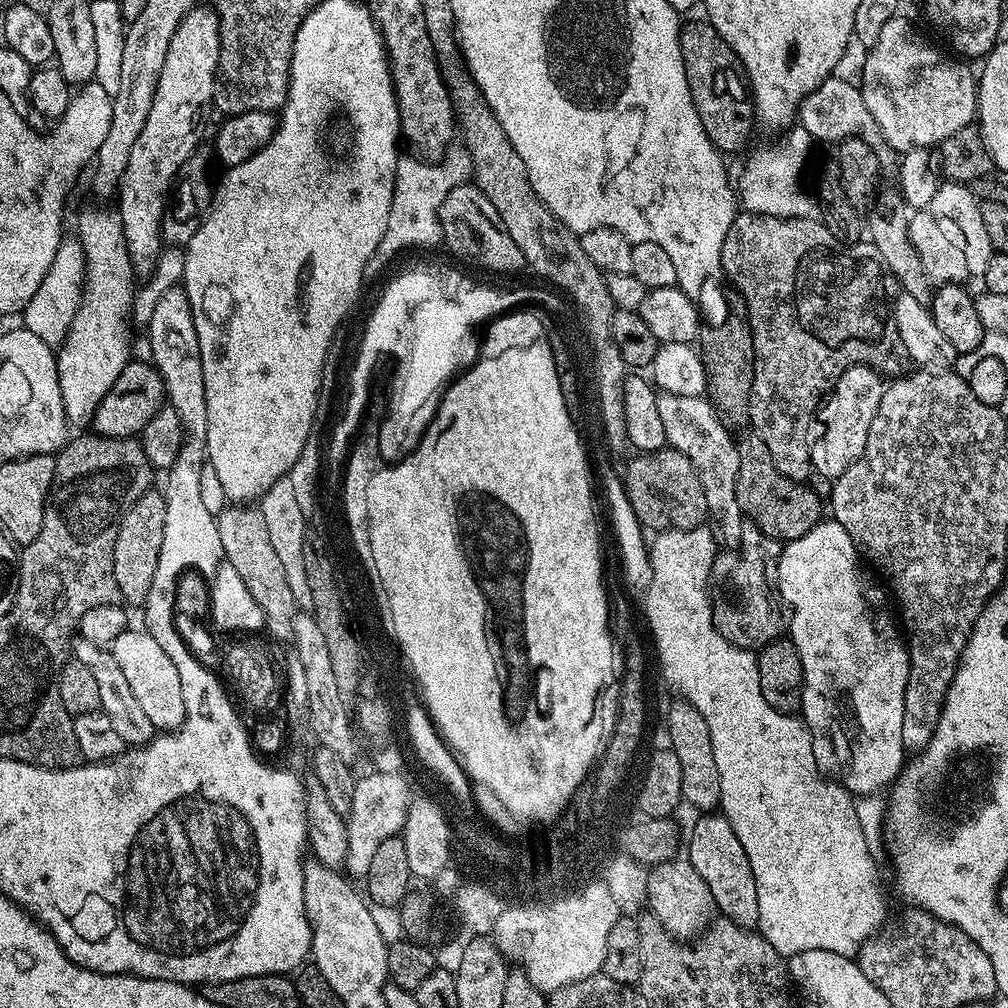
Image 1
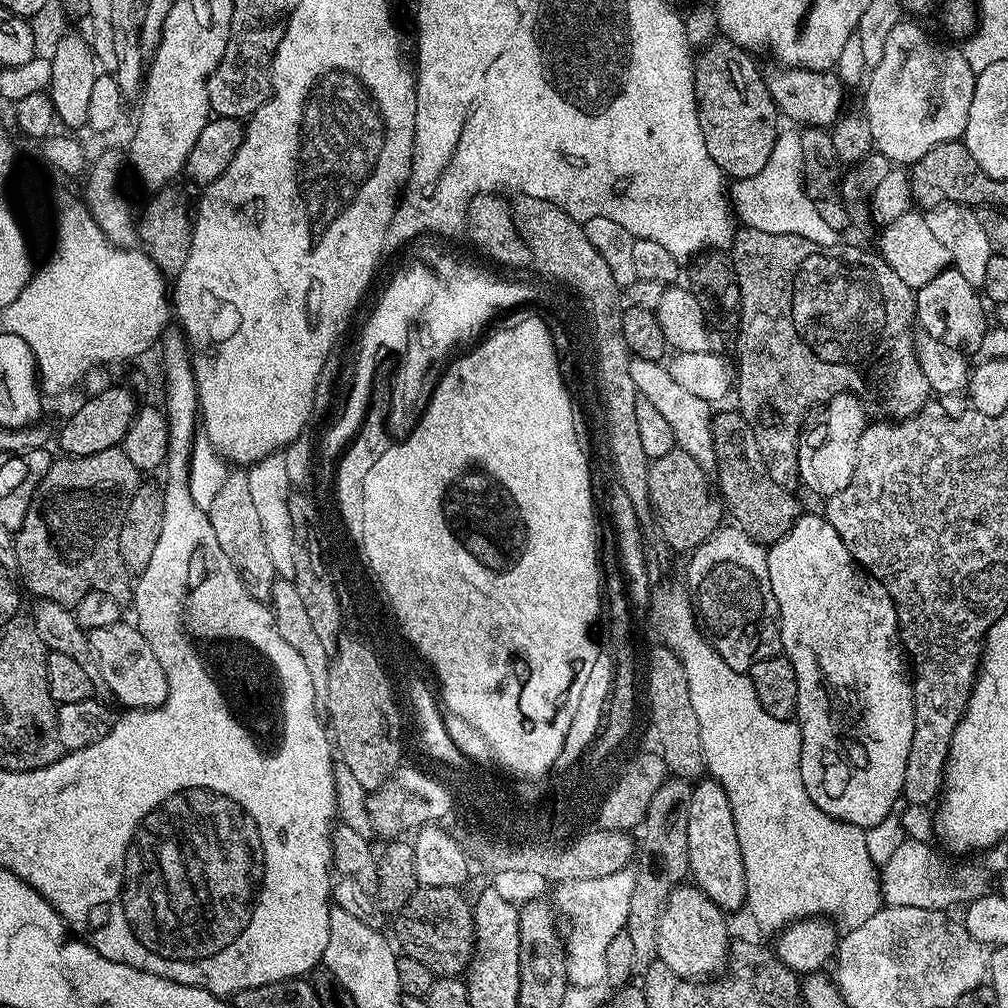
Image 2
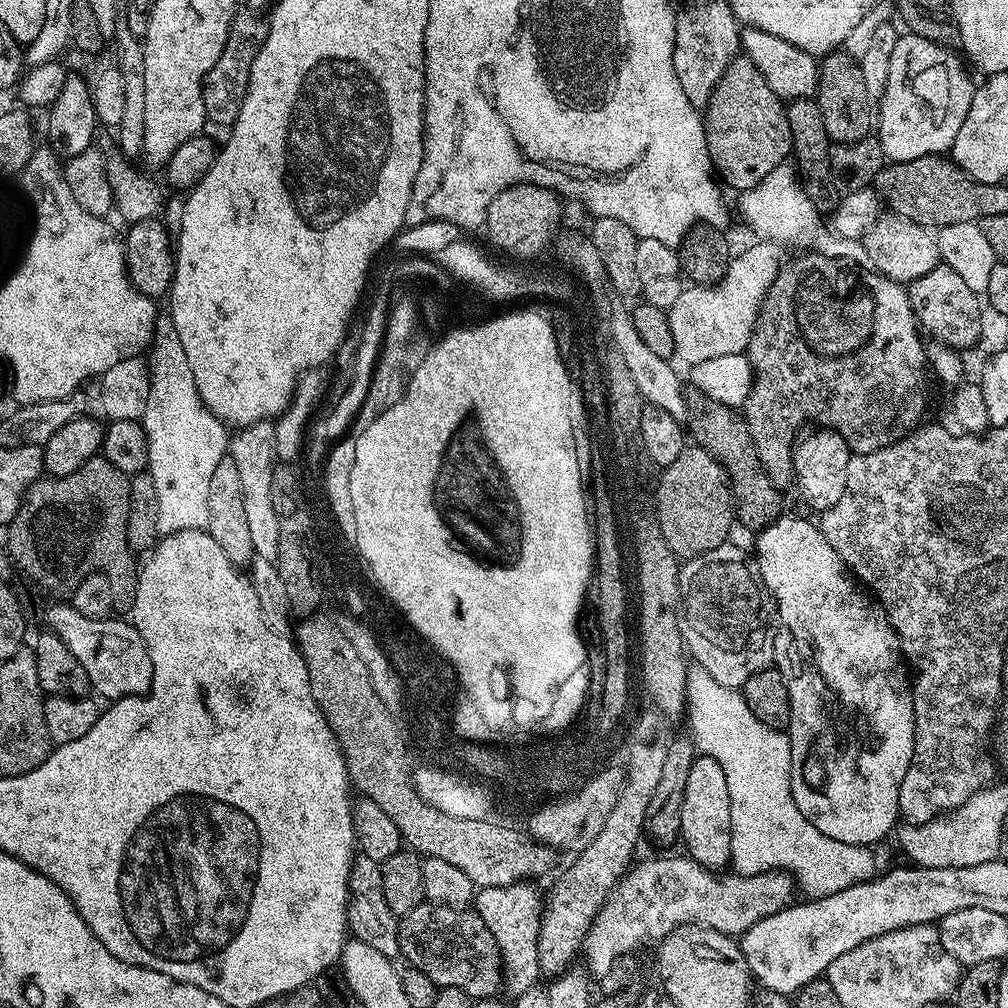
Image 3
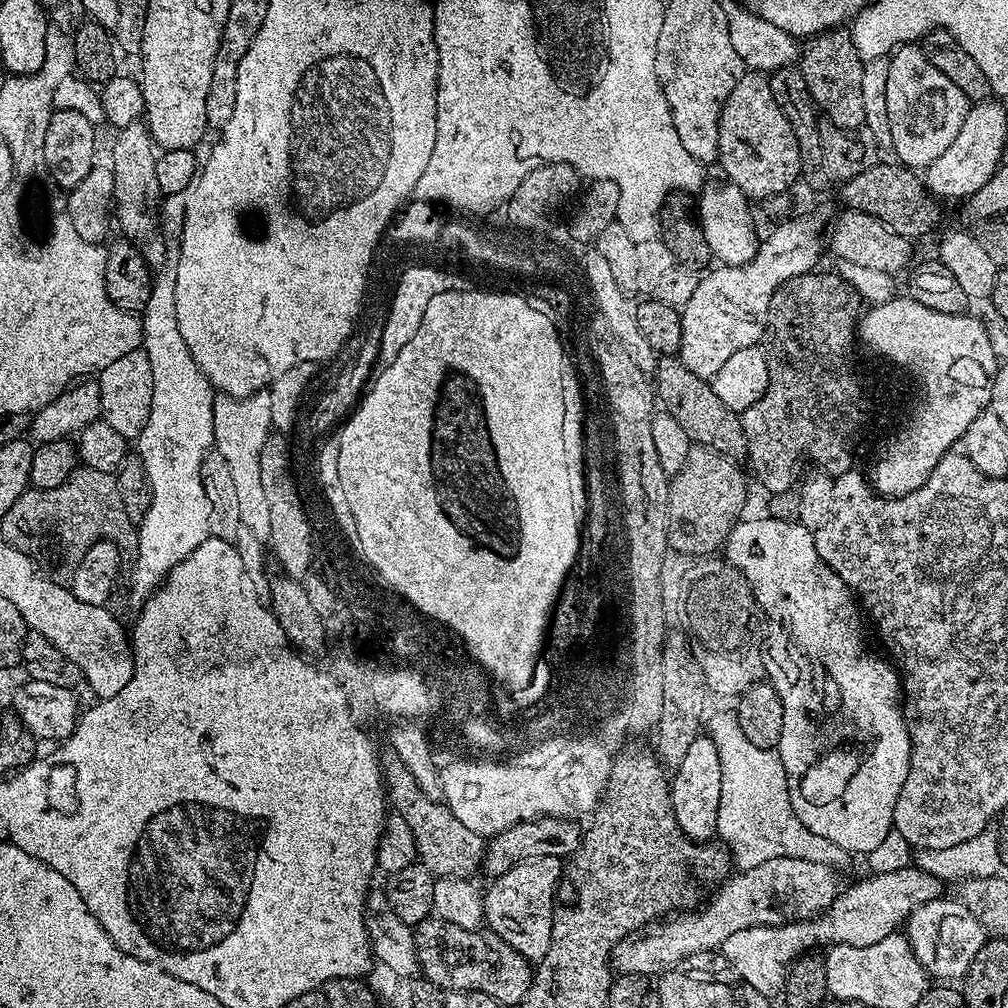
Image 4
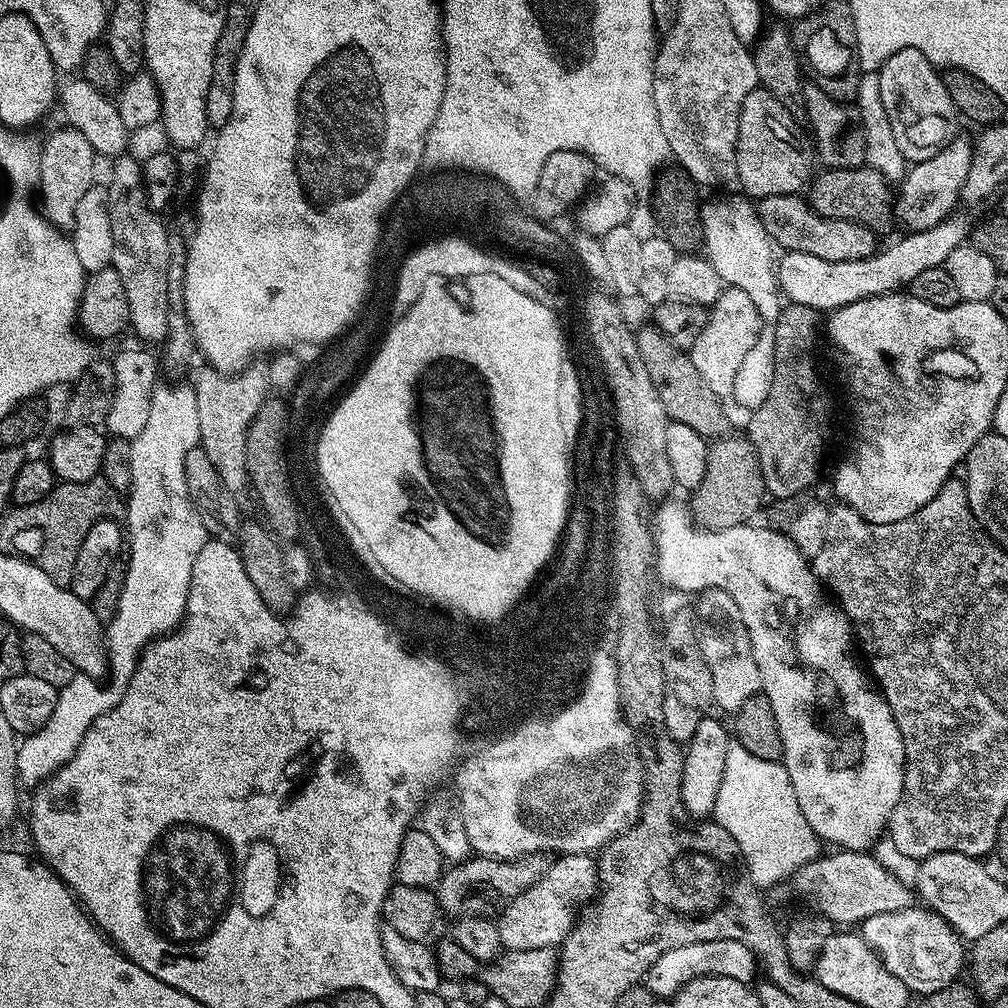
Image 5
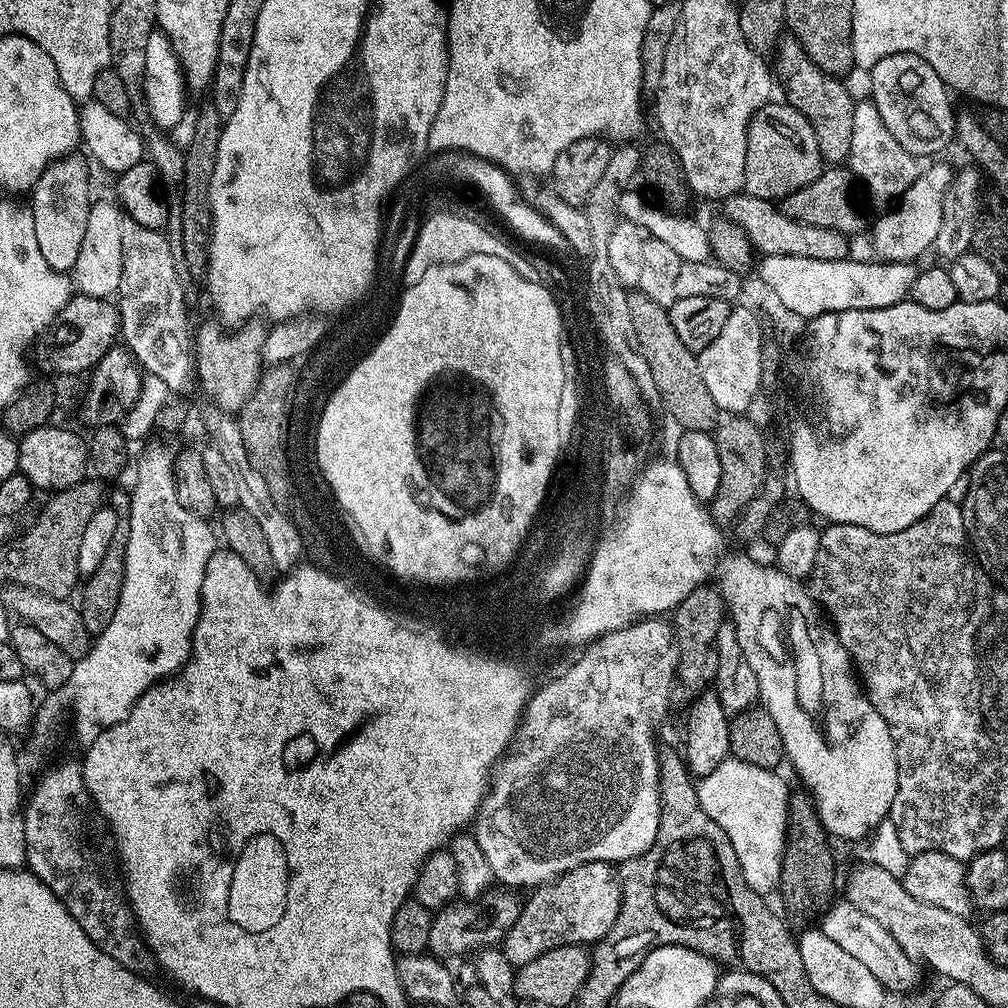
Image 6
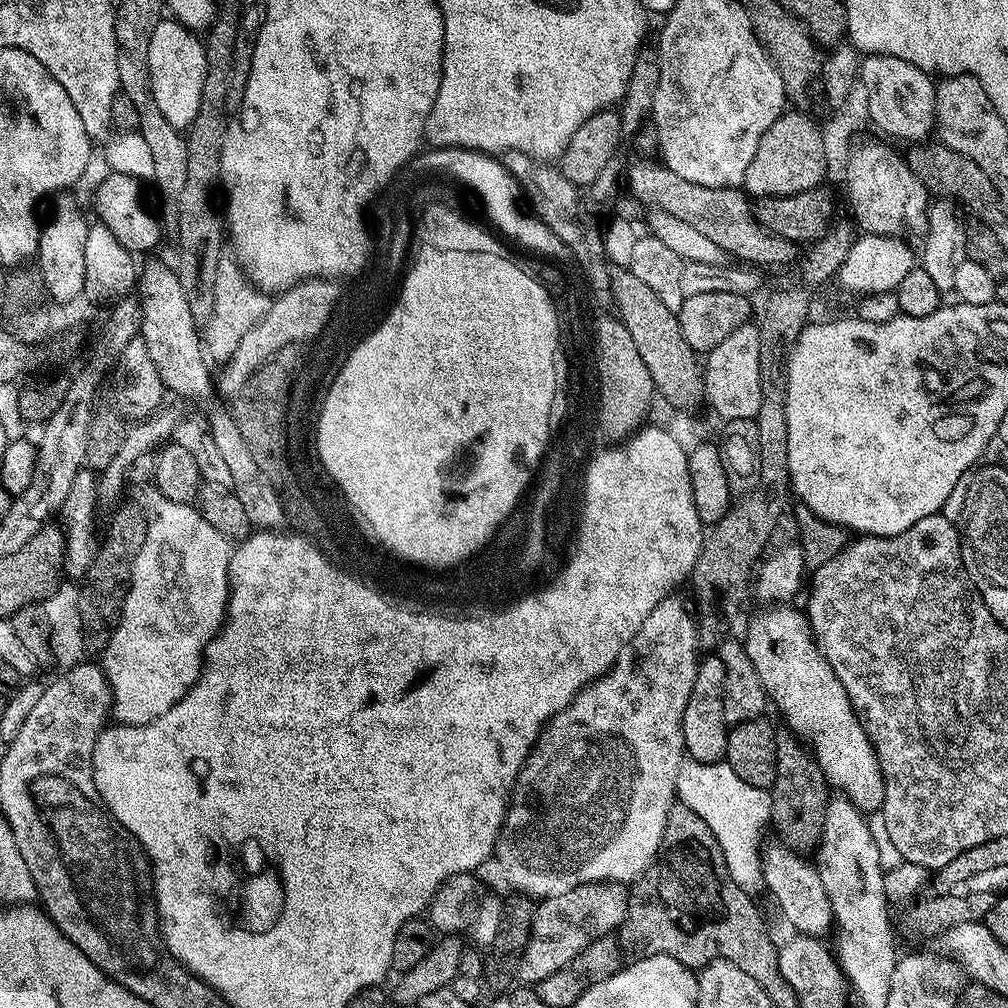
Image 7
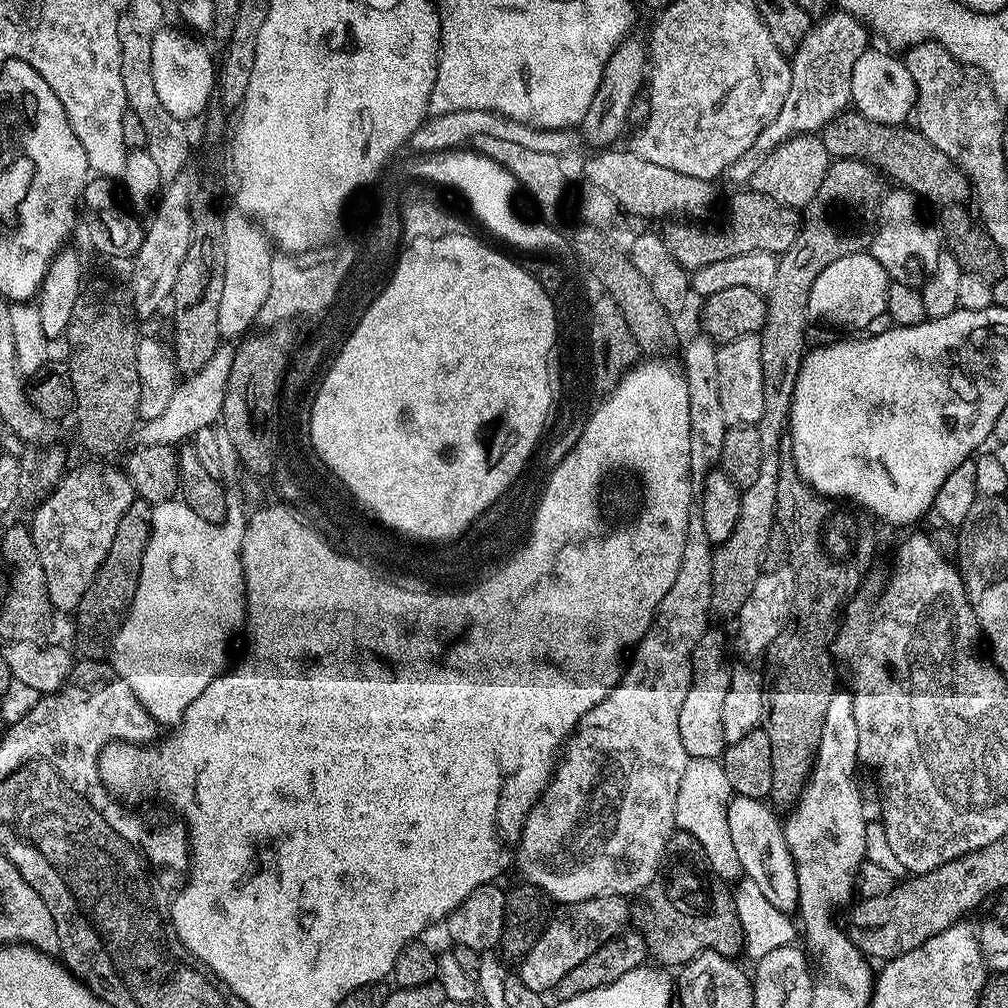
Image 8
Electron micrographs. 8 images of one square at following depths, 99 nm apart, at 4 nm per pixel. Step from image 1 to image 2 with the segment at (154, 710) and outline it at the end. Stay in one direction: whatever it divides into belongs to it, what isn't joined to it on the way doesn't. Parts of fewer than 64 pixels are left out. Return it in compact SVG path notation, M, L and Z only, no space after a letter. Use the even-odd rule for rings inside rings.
M121 622L101 628L93 628L88 632L88 645L92 648L92 656L99 679L104 679L105 686L116 695L120 703L125 704L123 706L125 709L156 708L162 702L166 702L168 679L162 670L162 662L159 656L154 654L150 642L146 642L146 638L142 638L142 634L136 629L135 623Z

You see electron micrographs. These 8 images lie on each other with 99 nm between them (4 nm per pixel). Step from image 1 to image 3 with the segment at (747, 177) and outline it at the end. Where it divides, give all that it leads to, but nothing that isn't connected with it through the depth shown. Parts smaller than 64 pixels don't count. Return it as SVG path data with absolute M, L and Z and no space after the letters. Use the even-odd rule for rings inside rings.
M783 164L775 168L758 186L743 189L739 196L742 218L757 235L757 239L779 244L792 242L801 248L813 248L823 256L842 259L859 267L869 265L869 254L861 239L848 239L829 232L825 225L822 226L819 208L803 192L796 170L789 165Z

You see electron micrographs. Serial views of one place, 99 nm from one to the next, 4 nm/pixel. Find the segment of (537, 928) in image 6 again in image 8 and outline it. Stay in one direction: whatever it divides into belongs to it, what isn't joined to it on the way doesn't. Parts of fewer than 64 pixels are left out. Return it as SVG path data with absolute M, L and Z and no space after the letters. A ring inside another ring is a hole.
M623 896L590 898L586 902L561 907L559 911L557 916L555 913L549 919L543 934L538 938L538 942L534 942L534 946L518 964L520 967L518 975L522 978L522 982L526 982L526 986L530 986L530 990L541 994L548 994L555 990L558 982L562 982L562 978L566 978L566 974L570 974L570 970L574 970L574 966L578 966L578 962L586 962L586 958L590 958L590 954L594 954L594 950L598 950L598 946L610 942L610 938L620 935L630 924L630 904Z

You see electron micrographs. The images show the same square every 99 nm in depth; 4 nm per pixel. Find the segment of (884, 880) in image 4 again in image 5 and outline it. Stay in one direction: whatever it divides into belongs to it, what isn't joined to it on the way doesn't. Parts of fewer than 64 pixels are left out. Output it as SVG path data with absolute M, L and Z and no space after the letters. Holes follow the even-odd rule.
M711 940L710 942L694 942L683 944L677 948L666 950L648 968L646 986L657 998L671 998L676 992L686 986L686 982L698 976L725 976L738 982L751 985L752 979L758 976L758 961L751 948L742 946L737 940Z

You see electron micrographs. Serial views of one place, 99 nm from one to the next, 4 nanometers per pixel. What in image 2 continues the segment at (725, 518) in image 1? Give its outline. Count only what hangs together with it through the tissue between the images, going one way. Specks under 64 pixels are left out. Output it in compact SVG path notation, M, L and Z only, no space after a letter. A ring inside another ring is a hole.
M632 359L630 374L637 393L646 398L662 413L662 418L674 430L676 447L681 448L690 458L694 458L704 467L704 471L712 474L716 471L716 455L714 454L714 438L712 437L712 418L714 408L711 403L697 398L693 392L687 391L676 381L667 367L658 360Z

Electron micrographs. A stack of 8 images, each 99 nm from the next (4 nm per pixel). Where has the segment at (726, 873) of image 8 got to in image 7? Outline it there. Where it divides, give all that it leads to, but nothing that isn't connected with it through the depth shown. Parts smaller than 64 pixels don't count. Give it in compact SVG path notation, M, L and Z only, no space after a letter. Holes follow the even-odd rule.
M686 758L678 766L676 795L679 803L686 805L714 834L726 862L730 878L742 891L752 894L763 885L760 835L769 827L772 818L772 798L767 788L755 788L742 782L726 762L703 764Z

